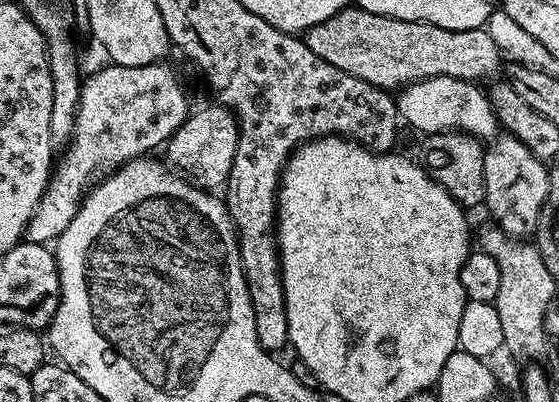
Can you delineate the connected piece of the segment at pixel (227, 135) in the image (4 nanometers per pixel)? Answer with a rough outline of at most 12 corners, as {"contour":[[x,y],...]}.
{"contour":[[221,105],[186,116],[165,158],[203,188],[225,184],[238,118]]}

